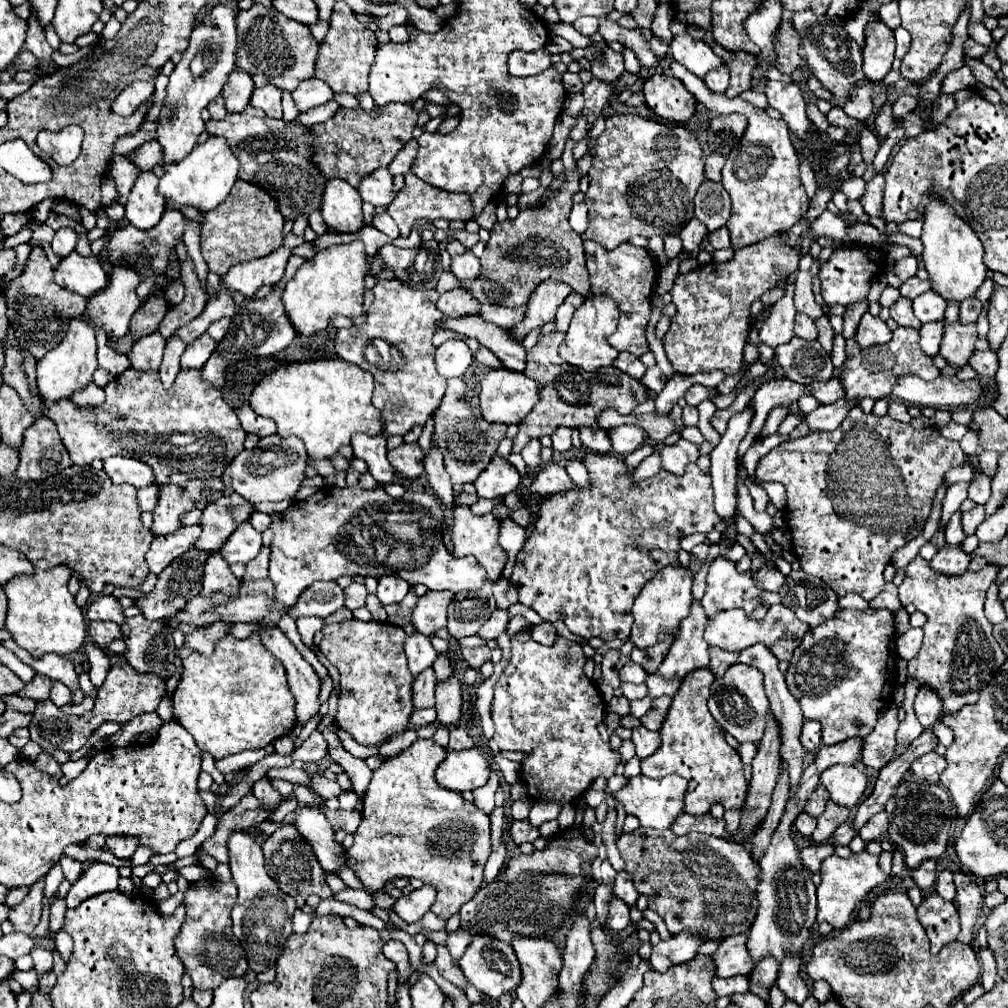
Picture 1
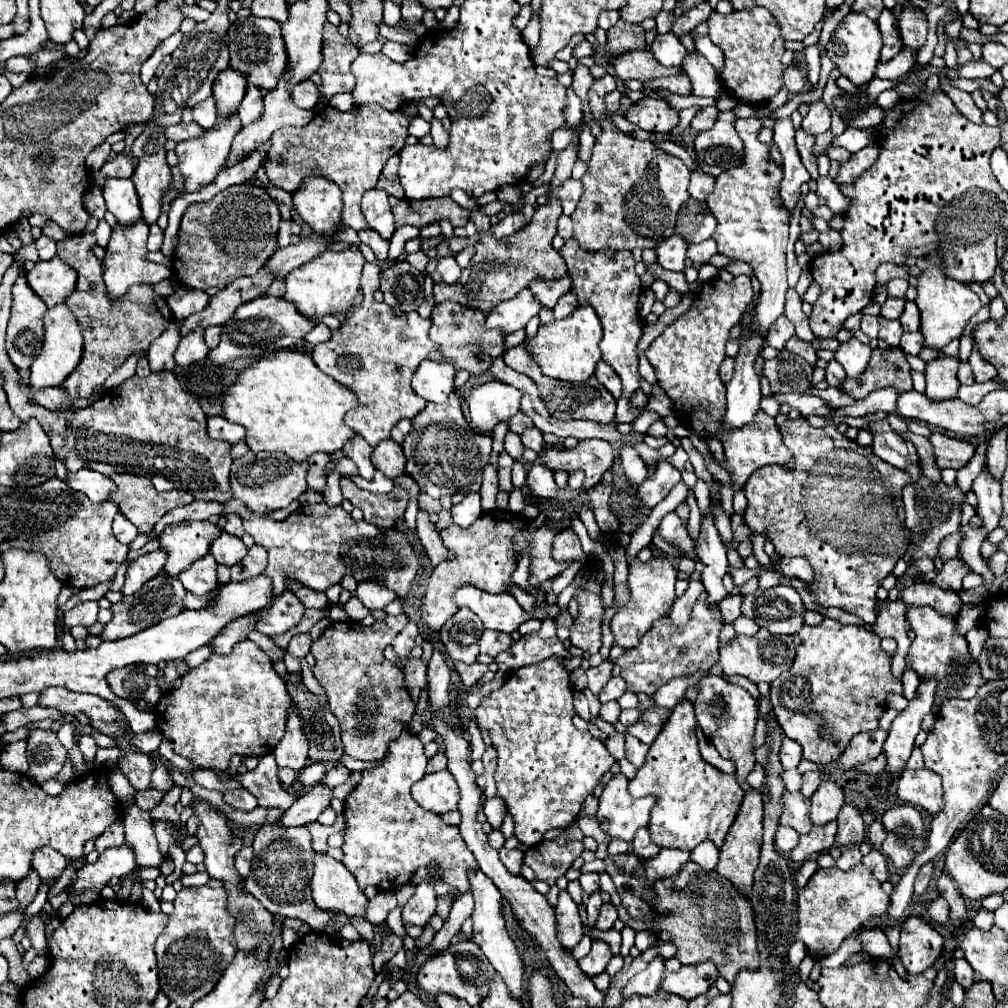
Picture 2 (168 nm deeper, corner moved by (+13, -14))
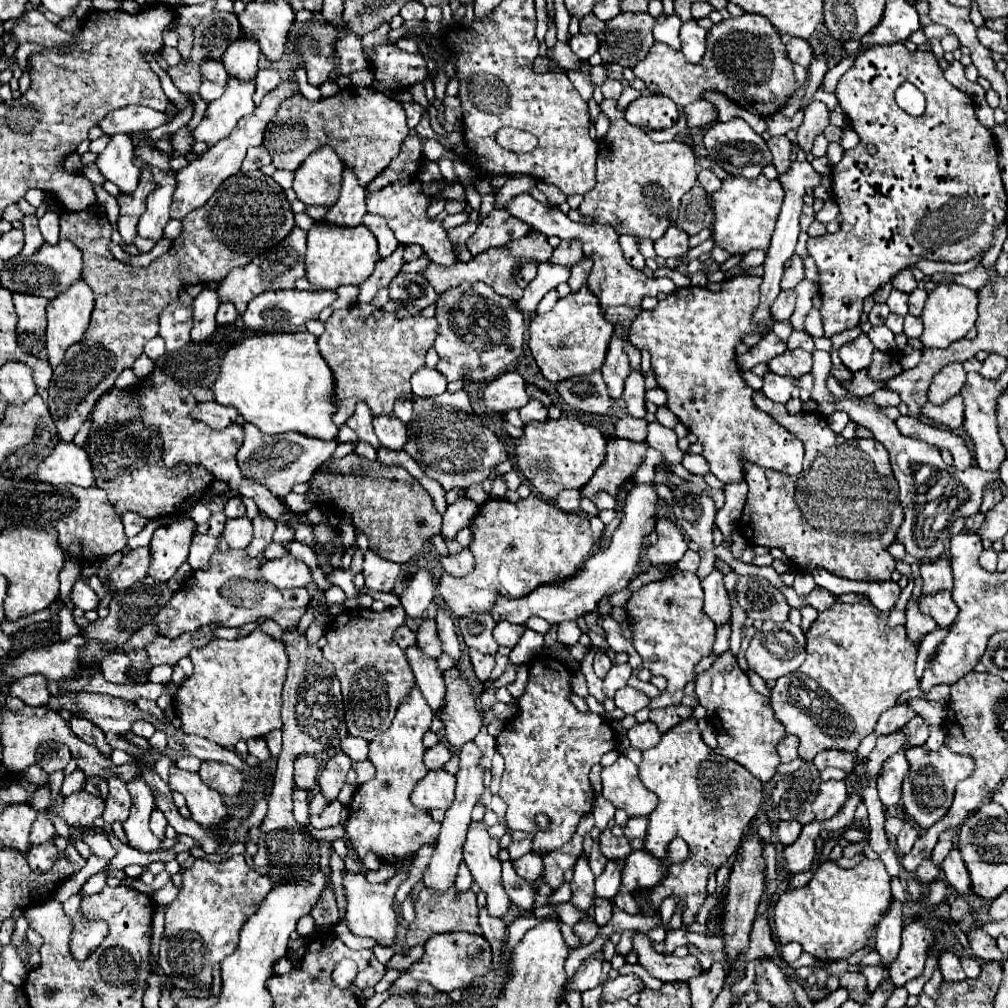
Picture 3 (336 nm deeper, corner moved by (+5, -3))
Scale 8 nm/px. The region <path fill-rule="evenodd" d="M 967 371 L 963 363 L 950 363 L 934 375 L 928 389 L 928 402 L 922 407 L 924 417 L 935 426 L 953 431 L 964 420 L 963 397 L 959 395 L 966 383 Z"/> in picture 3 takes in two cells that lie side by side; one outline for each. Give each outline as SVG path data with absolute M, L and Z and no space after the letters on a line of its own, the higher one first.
M950 363L934 375L928 389L928 402L942 406L948 399L959 395L966 383L967 371L963 363Z
M961 395L951 397L942 406L935 406L927 402L926 406L922 407L921 413L930 421L933 421L935 426L953 431L963 424L963 397Z

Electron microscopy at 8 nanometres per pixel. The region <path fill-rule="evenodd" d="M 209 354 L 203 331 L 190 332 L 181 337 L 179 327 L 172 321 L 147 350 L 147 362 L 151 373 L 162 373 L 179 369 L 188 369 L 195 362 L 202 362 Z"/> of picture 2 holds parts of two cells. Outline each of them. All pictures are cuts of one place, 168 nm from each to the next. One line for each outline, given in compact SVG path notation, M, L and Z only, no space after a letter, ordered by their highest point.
M172 321L147 350L147 362L151 373L175 370L174 354L181 340L179 327Z
M201 329L190 332L185 337L181 337L176 353L174 354L175 367L188 369L195 362L202 362L207 359L209 354L206 346L203 331Z

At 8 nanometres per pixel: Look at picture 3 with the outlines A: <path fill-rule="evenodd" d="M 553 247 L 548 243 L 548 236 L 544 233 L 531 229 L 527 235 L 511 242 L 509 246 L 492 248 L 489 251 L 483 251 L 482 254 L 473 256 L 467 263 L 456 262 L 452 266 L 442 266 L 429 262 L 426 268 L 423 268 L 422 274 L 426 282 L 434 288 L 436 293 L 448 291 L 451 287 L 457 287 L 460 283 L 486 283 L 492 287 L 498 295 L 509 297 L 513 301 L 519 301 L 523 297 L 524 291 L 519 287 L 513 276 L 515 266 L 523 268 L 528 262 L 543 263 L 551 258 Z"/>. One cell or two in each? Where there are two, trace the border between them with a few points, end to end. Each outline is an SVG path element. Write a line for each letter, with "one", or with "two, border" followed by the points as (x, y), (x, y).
A: one

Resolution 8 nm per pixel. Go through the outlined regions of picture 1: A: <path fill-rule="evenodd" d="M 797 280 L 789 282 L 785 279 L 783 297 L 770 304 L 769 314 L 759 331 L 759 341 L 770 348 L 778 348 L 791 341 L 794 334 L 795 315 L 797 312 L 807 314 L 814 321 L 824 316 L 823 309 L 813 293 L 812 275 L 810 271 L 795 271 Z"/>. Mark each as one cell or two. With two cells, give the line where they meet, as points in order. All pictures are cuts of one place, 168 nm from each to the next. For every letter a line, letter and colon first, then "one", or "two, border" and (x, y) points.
A: two, border (794, 283), (793, 305), (797, 311)

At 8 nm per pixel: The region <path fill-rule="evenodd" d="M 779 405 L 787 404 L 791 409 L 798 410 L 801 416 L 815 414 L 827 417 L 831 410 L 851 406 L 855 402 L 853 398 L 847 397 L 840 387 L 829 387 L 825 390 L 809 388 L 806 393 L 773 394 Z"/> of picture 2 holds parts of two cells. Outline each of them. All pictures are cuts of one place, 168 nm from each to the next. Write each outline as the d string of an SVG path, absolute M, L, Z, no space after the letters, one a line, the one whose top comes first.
M812 387L808 389L808 392L810 395L822 398L822 401L833 409L851 406L851 403L855 402L853 398L847 397L847 394L843 393L840 387L829 387L825 390Z
M807 391L806 393L787 393L787 394L773 394L779 405L787 404L791 409L798 410L801 416L810 416L815 414L820 417L827 417L830 415L830 406L827 406L822 398L810 395Z

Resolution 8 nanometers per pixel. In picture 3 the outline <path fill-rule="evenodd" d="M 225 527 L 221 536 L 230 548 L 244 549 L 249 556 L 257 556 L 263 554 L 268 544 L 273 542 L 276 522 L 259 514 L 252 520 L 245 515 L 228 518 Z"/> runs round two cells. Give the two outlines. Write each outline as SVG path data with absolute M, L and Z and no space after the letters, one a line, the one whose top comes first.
M259 515L251 520L253 526L253 539L245 551L249 556L257 556L263 554L270 542L273 542L273 533L275 531L276 522L267 516Z
M247 515L237 518L228 518L226 528L221 536L232 549L247 549L253 539L253 526Z

